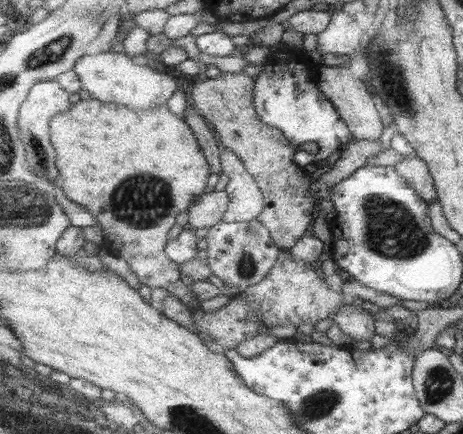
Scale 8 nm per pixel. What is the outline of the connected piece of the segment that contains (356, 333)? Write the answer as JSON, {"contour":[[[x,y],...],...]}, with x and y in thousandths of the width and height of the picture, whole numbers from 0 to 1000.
{"contour":[[[754,696],[728,719],[721,747],[758,779],[799,786],[814,770],[810,740],[812,733],[788,714],[786,703],[765,705]]]}

